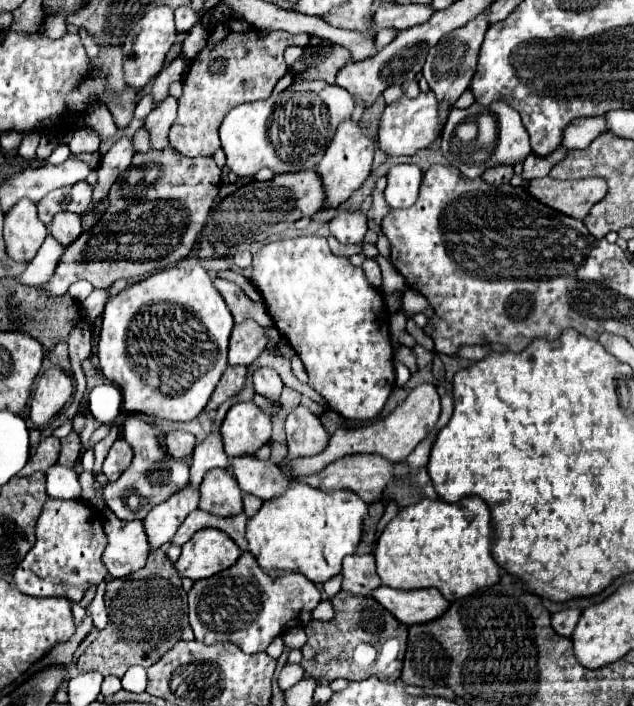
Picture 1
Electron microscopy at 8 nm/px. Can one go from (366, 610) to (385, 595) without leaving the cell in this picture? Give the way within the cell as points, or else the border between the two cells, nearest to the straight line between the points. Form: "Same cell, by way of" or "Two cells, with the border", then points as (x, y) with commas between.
Two cells, with the border (370, 595), (383, 608), (386, 608), (393, 614), (399, 622), (406, 624), (408, 627)

